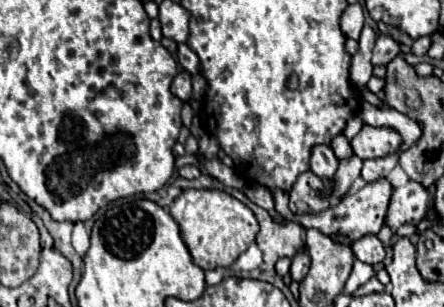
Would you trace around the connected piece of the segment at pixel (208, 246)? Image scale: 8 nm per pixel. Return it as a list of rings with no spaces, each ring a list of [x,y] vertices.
[[[183,190],[171,206],[171,216],[179,224],[181,238],[193,262],[203,270],[217,266],[229,268],[237,256],[255,242],[259,232],[259,224],[253,212],[223,190]]]

